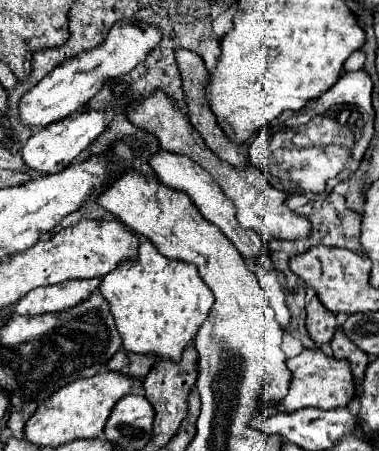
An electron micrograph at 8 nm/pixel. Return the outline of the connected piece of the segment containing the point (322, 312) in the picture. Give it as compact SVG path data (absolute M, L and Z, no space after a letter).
M313 298L307 304L305 328L307 328L309 336L311 336L311 340L321 348L323 344L331 342L331 338L335 334L335 328L337 328L337 320L329 310L325 310L325 306L319 304L317 298Z

